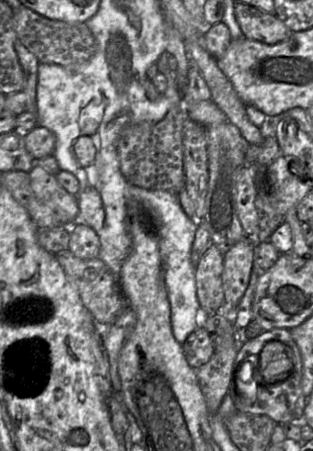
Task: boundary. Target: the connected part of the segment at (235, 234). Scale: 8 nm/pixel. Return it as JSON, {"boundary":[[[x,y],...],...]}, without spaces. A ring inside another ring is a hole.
{"boundary":[[[228,120],[207,127],[208,184],[203,222],[211,243],[225,254],[234,244],[244,239],[245,234],[237,215],[235,183],[239,171],[246,165],[248,142],[239,129]]]}

